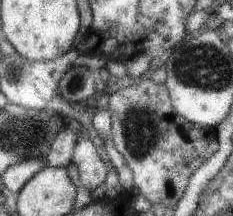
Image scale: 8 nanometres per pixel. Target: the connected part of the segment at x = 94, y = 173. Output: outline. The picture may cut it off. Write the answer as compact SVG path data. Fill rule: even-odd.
M79 135L72 162L78 167L81 187L84 190L92 192L96 187L104 186L107 166L100 159L93 142L87 136Z

